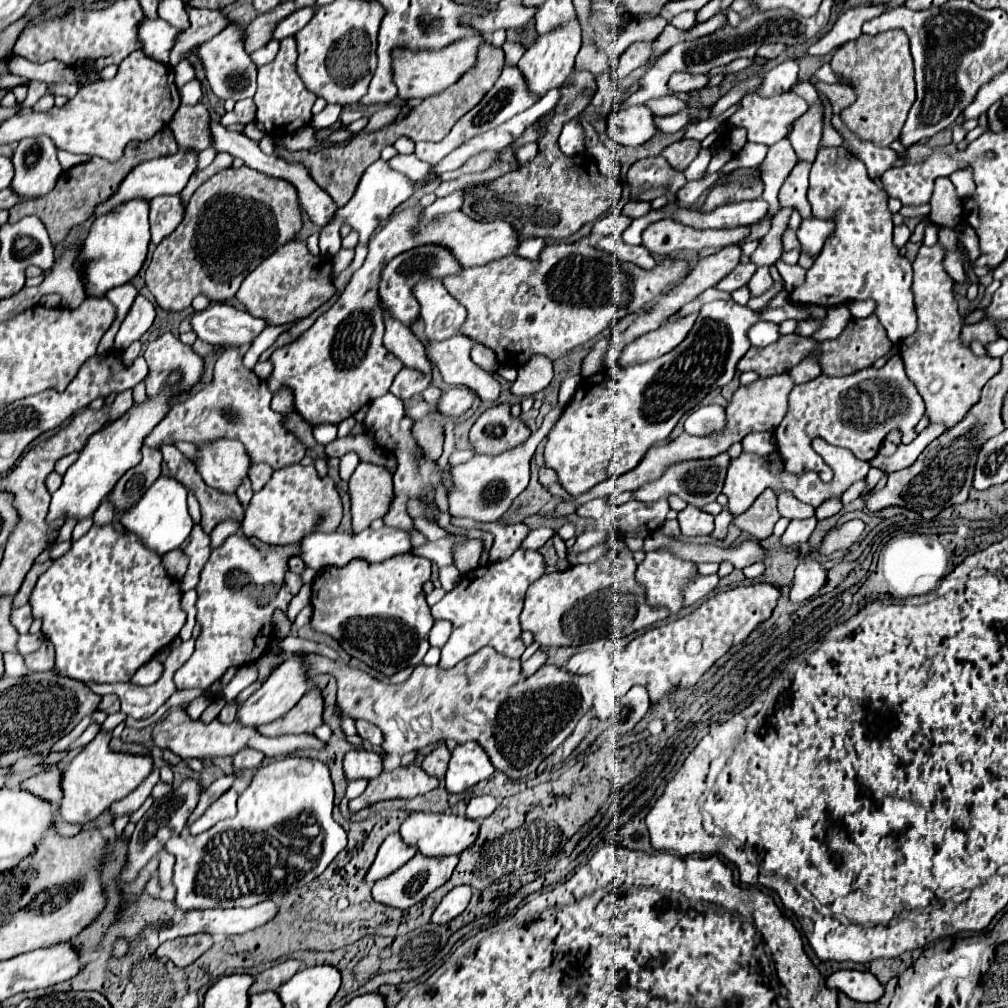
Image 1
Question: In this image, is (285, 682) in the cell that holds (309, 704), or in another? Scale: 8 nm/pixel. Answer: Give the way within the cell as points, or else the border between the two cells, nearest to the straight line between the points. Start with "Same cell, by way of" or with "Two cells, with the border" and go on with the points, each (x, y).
Two cells, with the border (258, 729), (260, 726), (265, 726), (275, 722), (277, 719), (283, 718), (300, 701), (300, 698), (309, 690), (310, 686)

